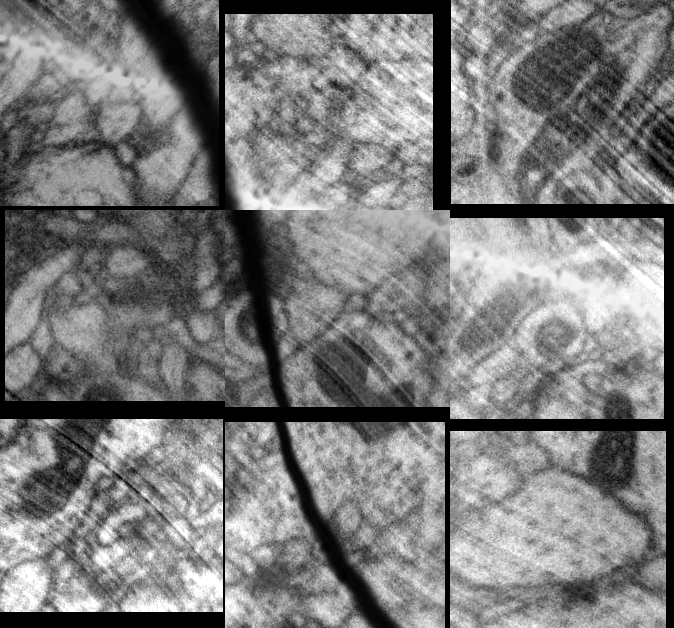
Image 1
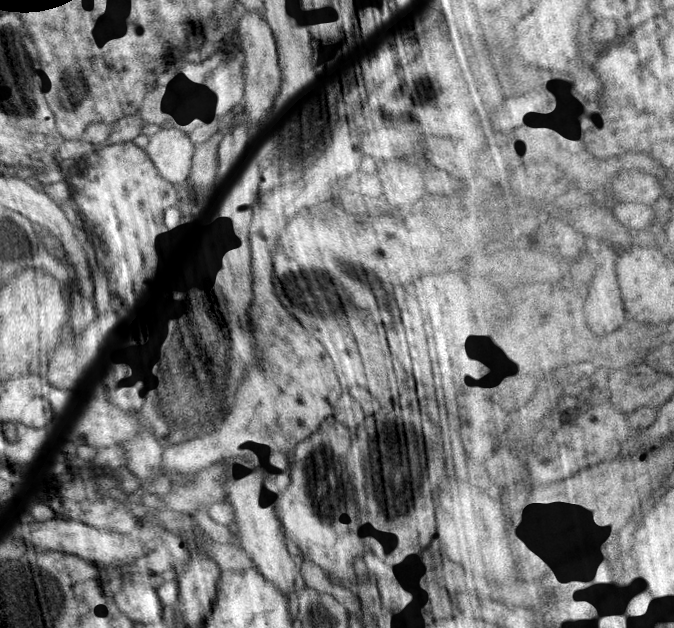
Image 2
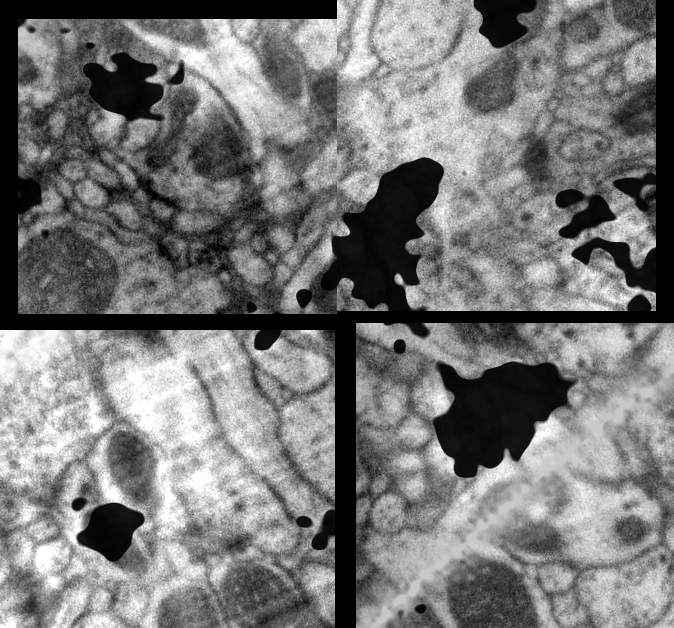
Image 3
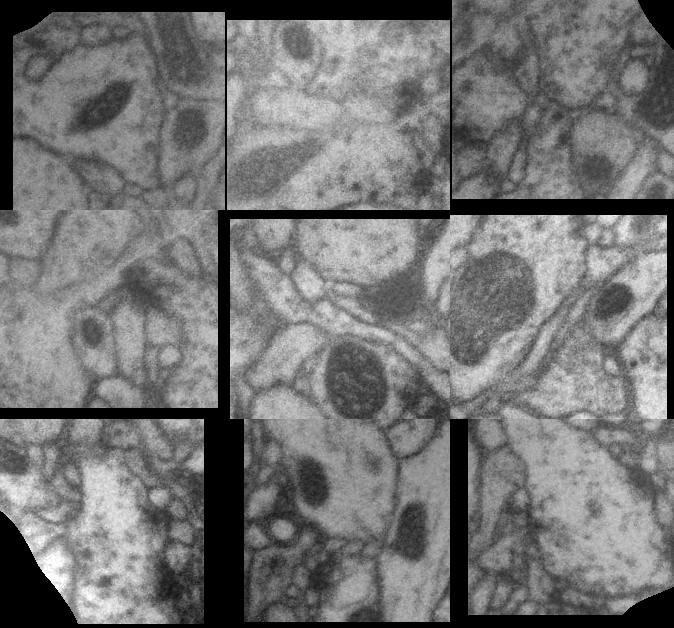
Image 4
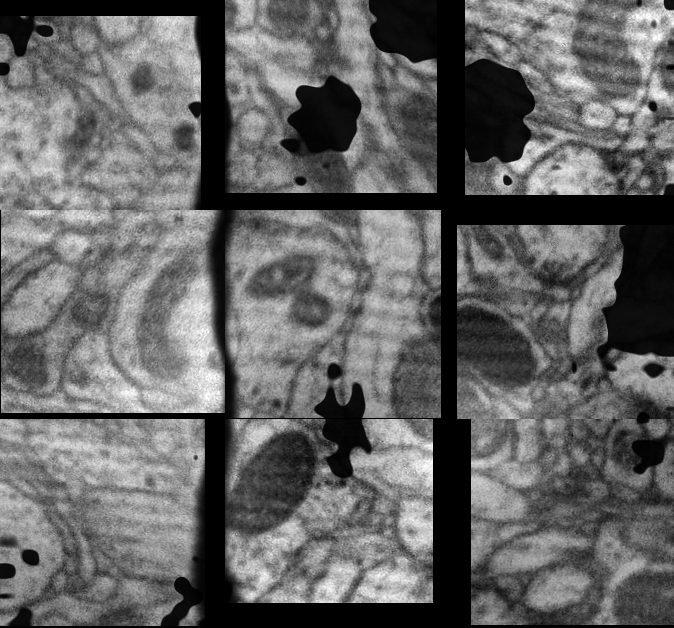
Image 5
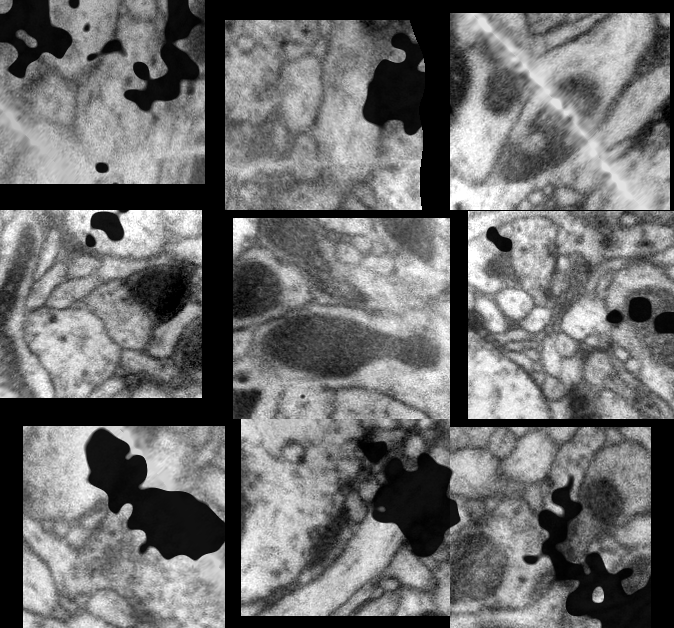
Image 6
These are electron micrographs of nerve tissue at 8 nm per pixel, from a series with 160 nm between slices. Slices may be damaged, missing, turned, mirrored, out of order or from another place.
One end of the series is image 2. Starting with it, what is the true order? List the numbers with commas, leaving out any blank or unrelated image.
2, 5, 3, 6, 4, 1

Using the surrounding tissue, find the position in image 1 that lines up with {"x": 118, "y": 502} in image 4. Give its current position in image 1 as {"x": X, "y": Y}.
{"x": 269, "y": 590}

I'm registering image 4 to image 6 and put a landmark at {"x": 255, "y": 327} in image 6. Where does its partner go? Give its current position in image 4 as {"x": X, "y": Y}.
{"x": 193, "y": 181}

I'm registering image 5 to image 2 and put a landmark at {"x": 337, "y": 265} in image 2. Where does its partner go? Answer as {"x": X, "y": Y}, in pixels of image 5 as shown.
{"x": 276, "y": 277}

